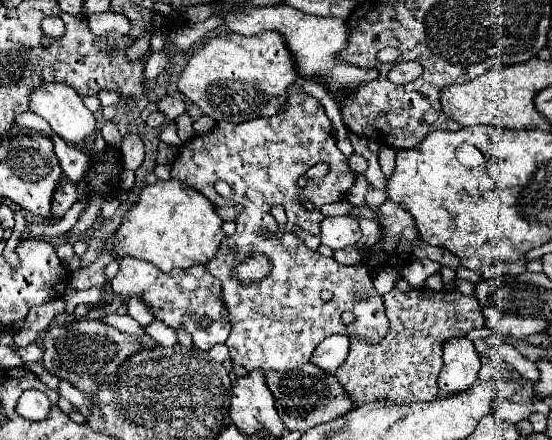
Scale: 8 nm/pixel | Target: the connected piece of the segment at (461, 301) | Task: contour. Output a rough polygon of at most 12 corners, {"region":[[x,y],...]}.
{"region":[[392,288],[390,332],[350,340],[354,406],[434,400],[444,342],[484,326],[477,298]]}

